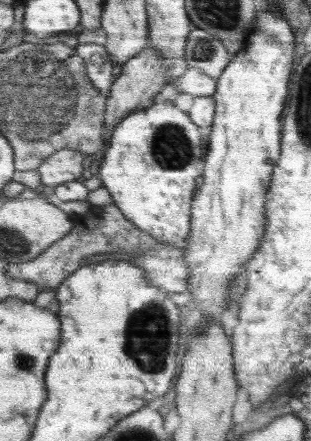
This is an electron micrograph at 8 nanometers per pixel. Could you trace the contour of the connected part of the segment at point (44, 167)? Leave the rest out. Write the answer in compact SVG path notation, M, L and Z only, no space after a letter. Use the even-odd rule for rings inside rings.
M72 149L58 150L45 158L37 169L41 184L46 186L64 185L72 182L82 174L82 152Z

